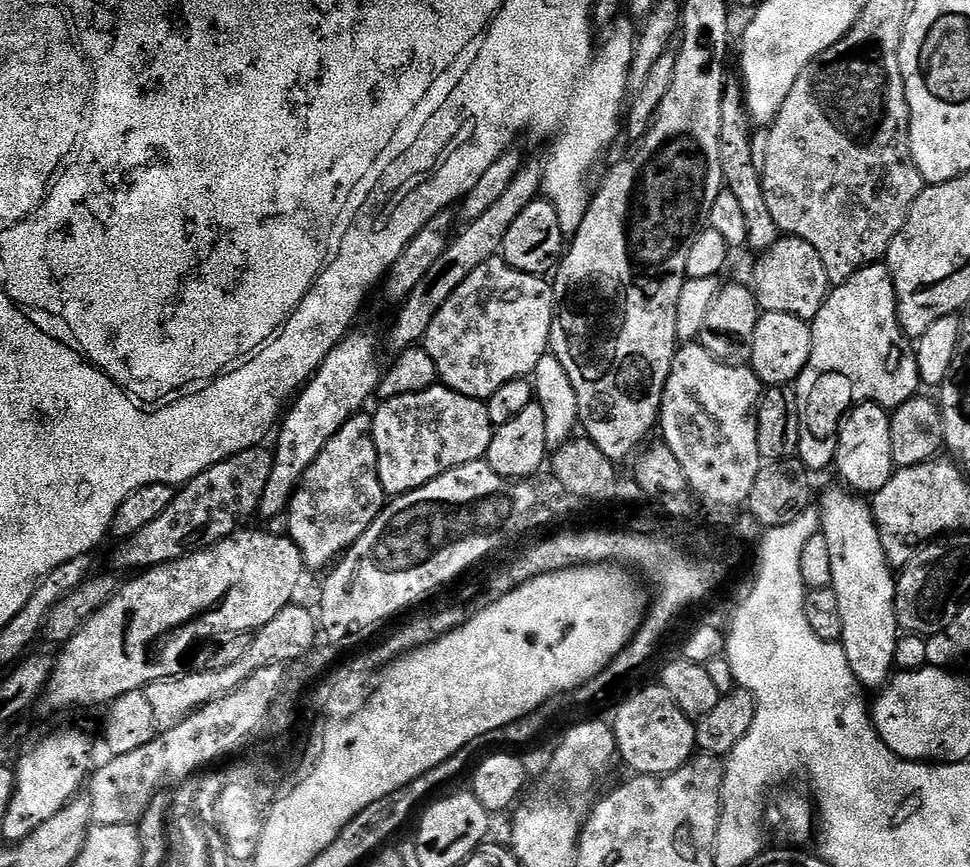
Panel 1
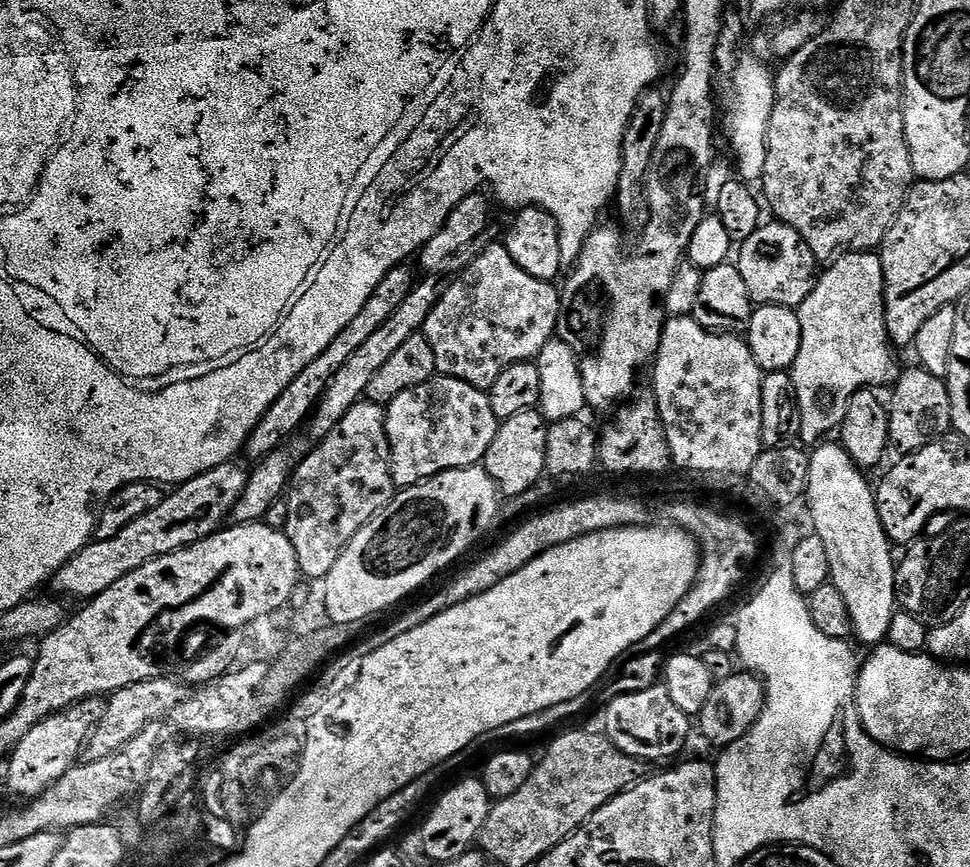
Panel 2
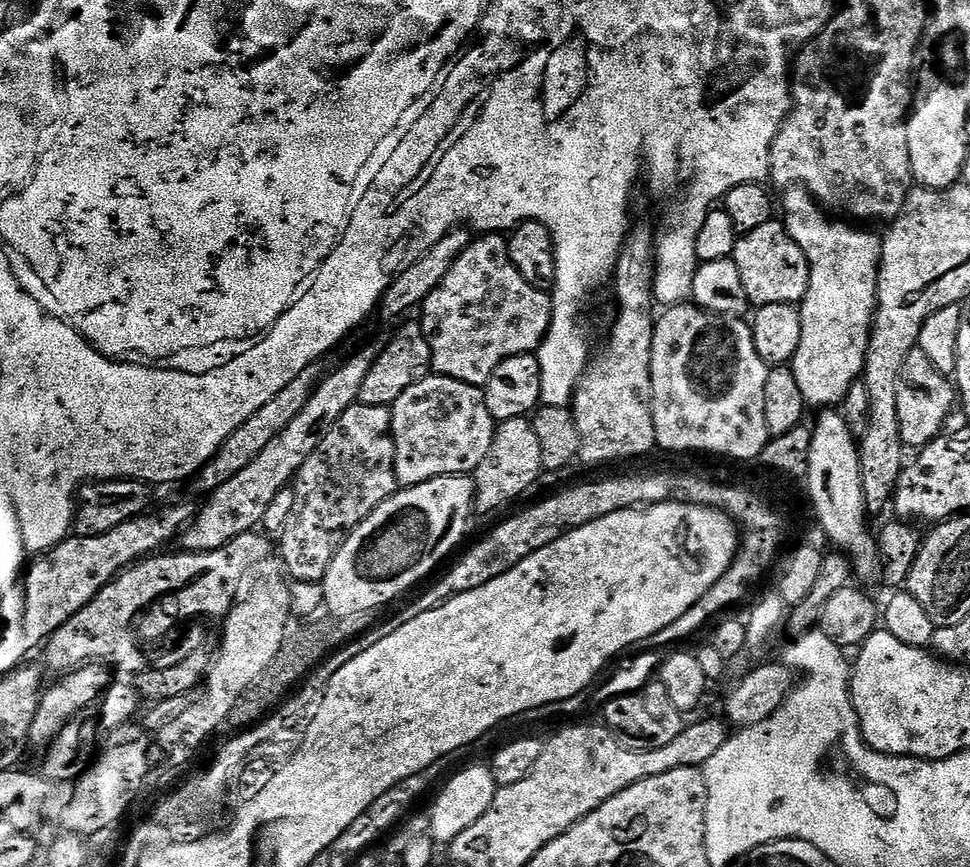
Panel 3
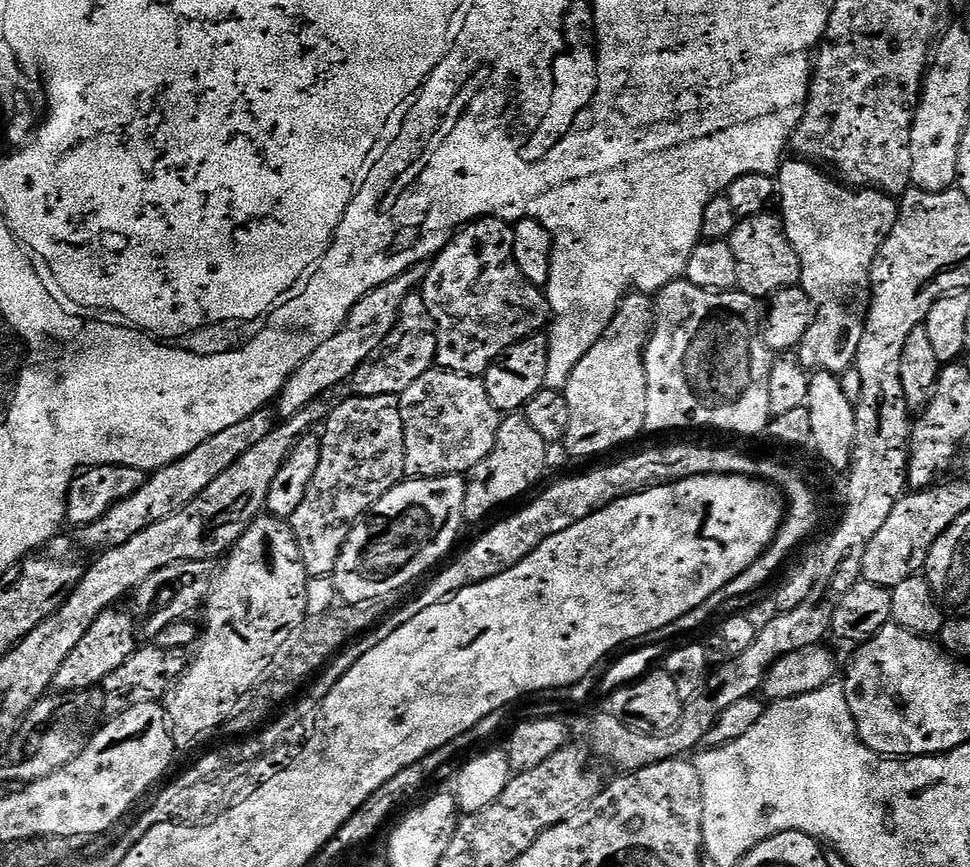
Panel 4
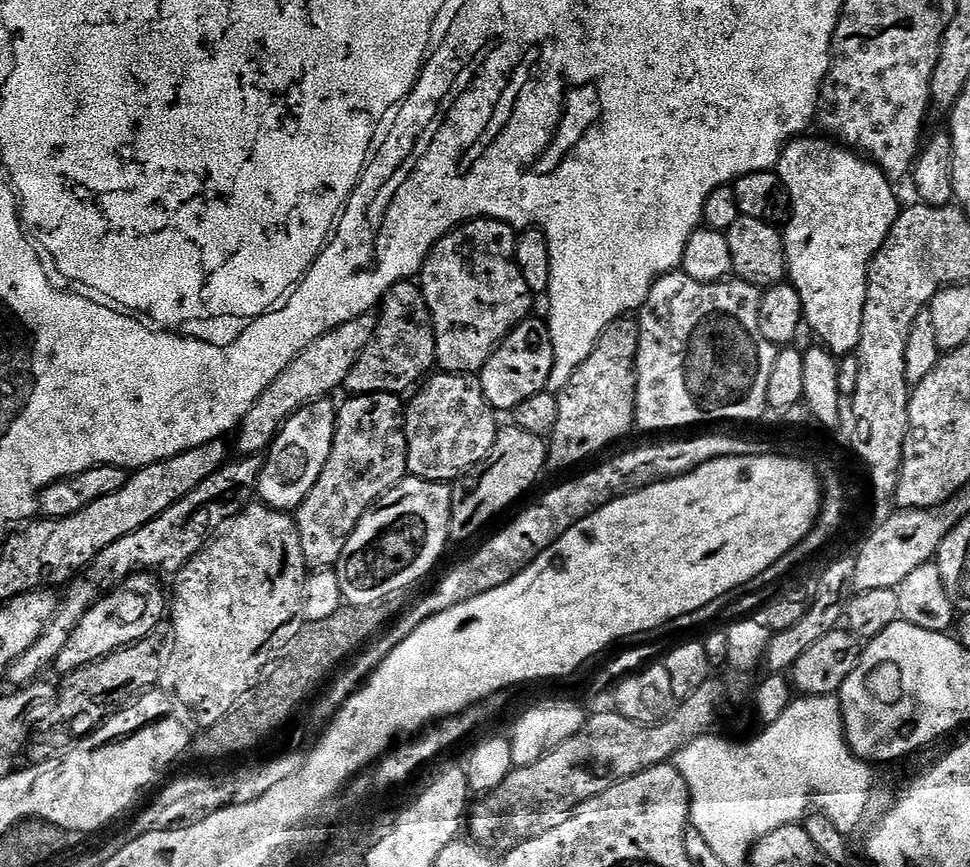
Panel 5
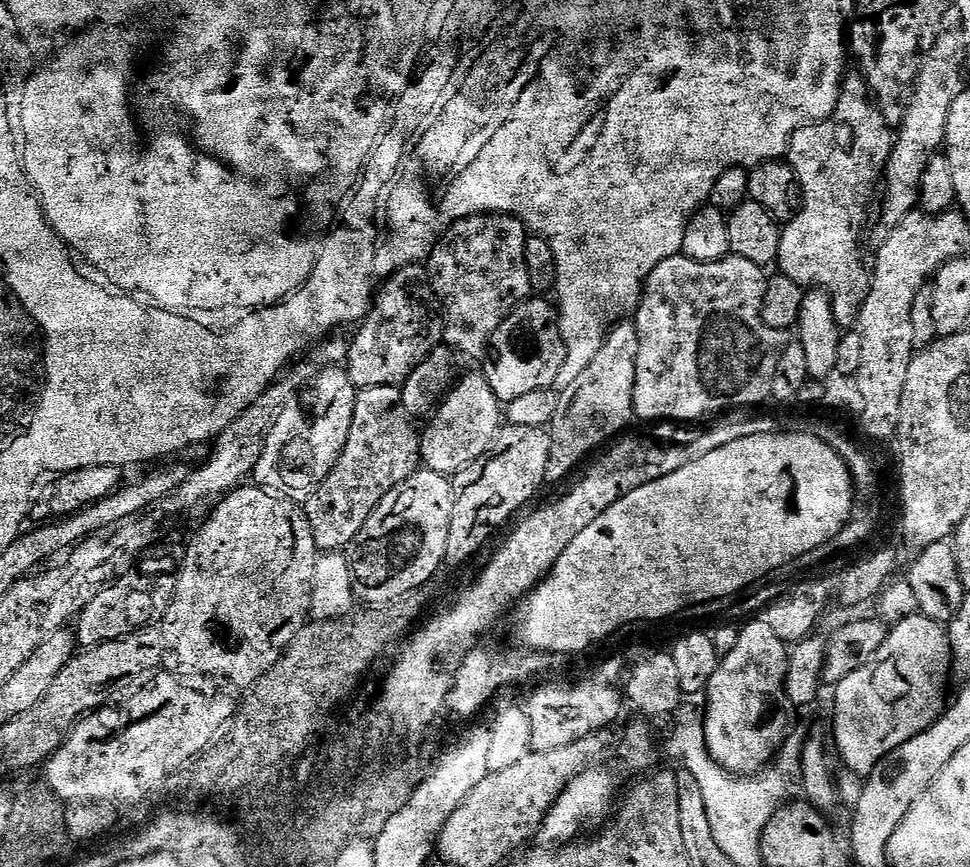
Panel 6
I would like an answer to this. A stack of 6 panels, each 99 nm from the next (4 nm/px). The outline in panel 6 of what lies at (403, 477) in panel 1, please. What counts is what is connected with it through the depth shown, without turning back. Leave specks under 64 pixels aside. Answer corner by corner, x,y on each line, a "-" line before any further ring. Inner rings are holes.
483,371
466,373
450,388
443,393
434,411
427,417
428,425
419,433
419,459
429,472
455,474
461,471
487,445
502,424
501,401
497,400
494,390
490,390
490,382
486,382

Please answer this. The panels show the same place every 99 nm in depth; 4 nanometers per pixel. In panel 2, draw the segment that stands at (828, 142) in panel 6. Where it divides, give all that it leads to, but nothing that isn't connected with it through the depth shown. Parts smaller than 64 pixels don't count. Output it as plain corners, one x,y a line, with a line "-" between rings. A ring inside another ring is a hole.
875,251
870,252
850,252
841,254
827,265
828,268
819,273
816,281
816,288
810,294
810,298
806,298
806,302
802,302
798,309
800,321
802,322
802,346
798,350
798,358
793,362
790,375
794,382
794,390
798,394
798,406
800,407
800,435
799,439
805,445
815,446
825,439
827,432
835,433
839,429
840,423
846,418
846,406
850,402
850,398
854,394
865,390
880,390
880,387
891,386
895,384
896,377
900,375
901,365
896,365
896,360
892,357
894,353
893,345
888,338
886,330
886,318
884,317
884,271
882,270
882,262
879,255

